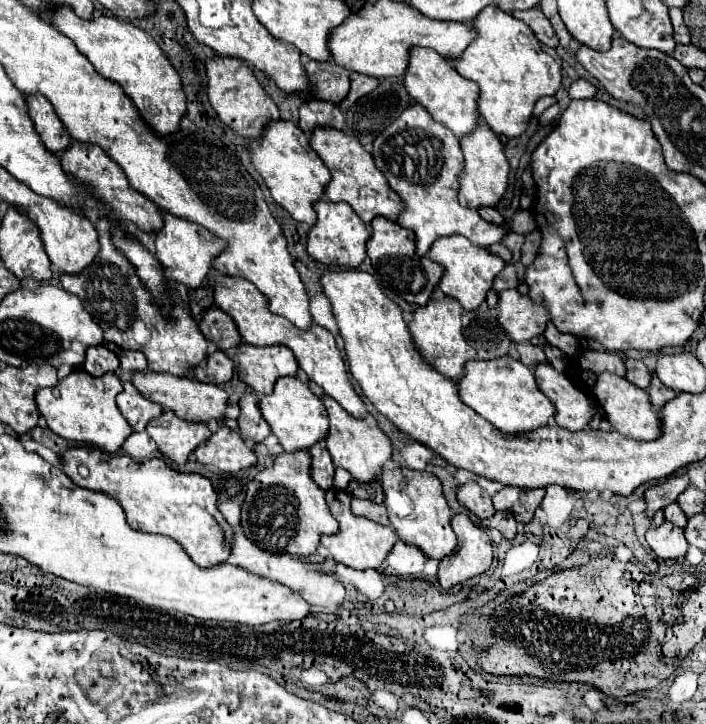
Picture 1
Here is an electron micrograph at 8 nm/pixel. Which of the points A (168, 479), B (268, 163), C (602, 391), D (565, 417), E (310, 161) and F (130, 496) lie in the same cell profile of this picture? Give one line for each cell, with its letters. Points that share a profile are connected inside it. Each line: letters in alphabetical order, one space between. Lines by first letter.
A F
B E
C
D

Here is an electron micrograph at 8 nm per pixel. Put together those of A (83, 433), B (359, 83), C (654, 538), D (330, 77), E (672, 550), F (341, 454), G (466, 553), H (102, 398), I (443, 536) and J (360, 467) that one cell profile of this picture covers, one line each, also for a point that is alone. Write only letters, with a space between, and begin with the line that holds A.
A H
B
C E
D
F J
G
I

